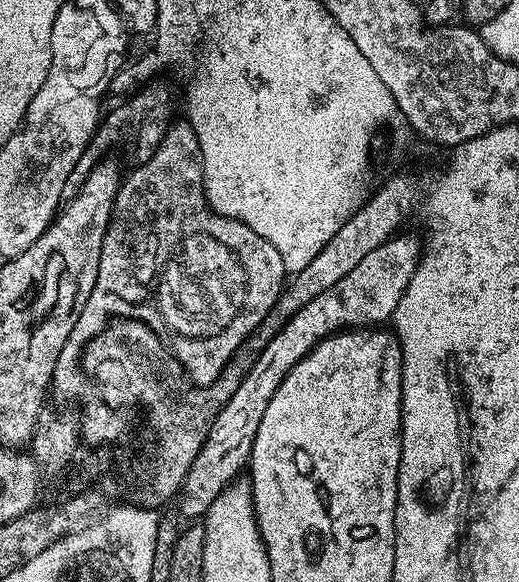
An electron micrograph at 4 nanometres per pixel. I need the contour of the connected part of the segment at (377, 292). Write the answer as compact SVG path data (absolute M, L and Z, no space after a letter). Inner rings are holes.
M396 234L387 239L373 253L362 259L361 265L341 277L333 289L325 289L309 305L305 305L291 320L283 324L282 329L271 338L263 350L255 356L255 363L247 371L246 377L237 385L237 393L219 410L211 423L211 432L197 453L183 486L177 495L177 507L182 518L195 521L206 515L209 505L248 466L253 437L261 425L261 417L273 401L273 393L285 381L285 377L307 356L322 339L344 329L371 329L394 316L397 305L413 277L421 258L421 243L411 235Z

